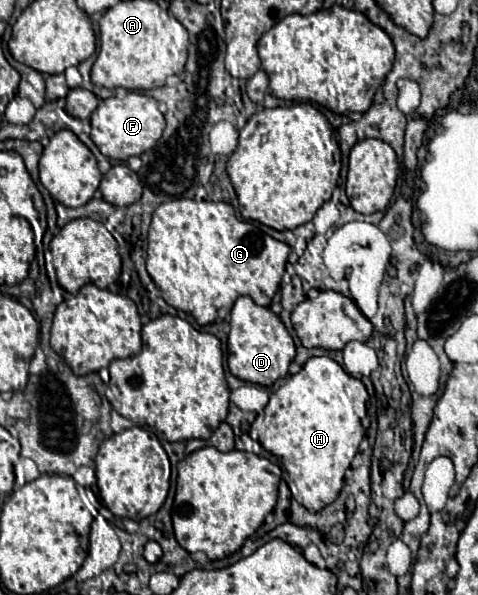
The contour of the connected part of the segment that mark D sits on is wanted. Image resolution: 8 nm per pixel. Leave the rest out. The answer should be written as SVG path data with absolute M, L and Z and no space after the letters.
M239 297L233 305L229 325L227 365L237 379L271 387L275 381L287 377L289 363L295 357L295 345L281 319L269 307L257 305L251 297Z

